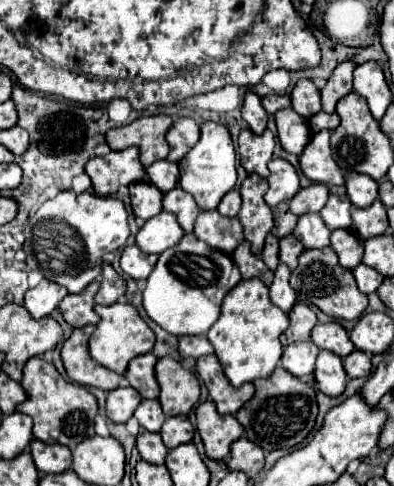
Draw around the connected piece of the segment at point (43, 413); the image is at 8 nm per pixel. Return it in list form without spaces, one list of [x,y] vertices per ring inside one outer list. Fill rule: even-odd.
[[[31,358],[25,364],[21,386],[27,394],[27,400],[17,406],[17,412],[29,414],[33,418],[33,436],[51,444],[59,442],[69,448],[75,448],[81,440],[95,434],[93,430],[93,418],[97,414],[97,400],[91,392],[87,392],[83,386],[67,382],[57,368],[43,360],[43,358]]]

